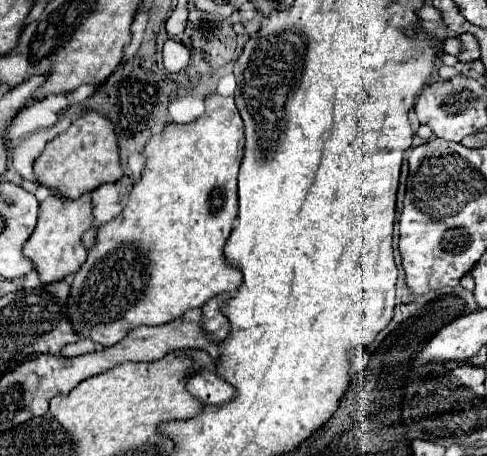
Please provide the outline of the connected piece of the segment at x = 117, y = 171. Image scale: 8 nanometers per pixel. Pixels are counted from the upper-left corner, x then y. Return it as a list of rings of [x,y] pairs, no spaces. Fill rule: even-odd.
[[[87,111],[75,119],[67,131],[47,143],[45,151],[35,161],[35,181],[63,199],[77,199],[105,183],[119,181],[121,177],[123,169],[117,155],[117,137],[113,135],[113,127],[109,127],[109,119],[95,111]]]

